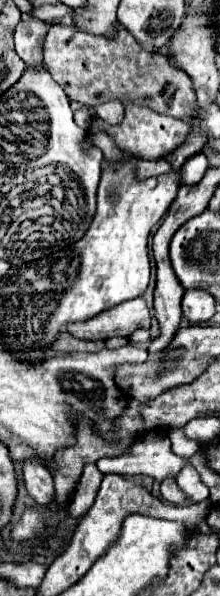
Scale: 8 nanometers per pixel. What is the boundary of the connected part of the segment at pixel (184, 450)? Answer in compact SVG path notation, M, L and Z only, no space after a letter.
M177 428L177 430L169 430L167 436L171 438L173 452L175 452L177 456L181 456L181 458L191 458L191 456L199 450L199 444L193 442L191 438L187 438L187 436L183 434L181 428Z

